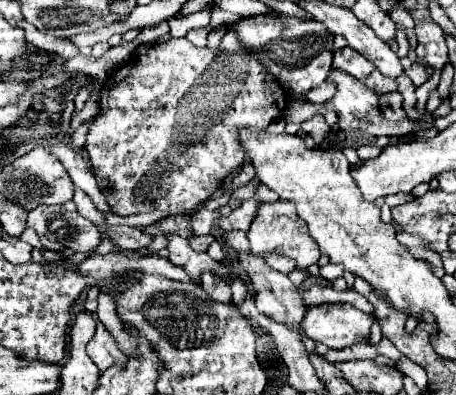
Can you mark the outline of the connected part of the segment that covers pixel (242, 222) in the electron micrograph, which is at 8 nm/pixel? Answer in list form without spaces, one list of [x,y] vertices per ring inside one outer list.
[[[248,198],[244,200],[236,210],[232,210],[230,216],[220,216],[218,218],[218,228],[222,232],[230,232],[230,230],[242,230],[248,232],[250,222],[254,220],[254,210],[260,206],[260,202],[256,198]]]

